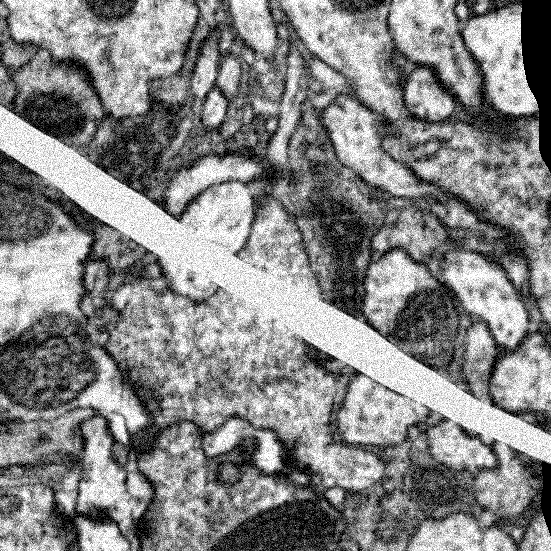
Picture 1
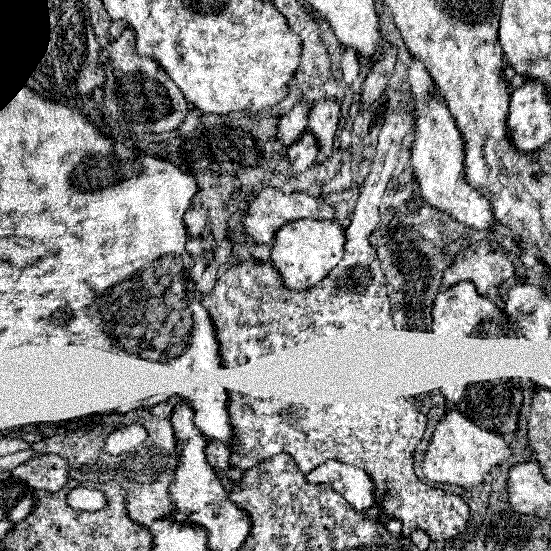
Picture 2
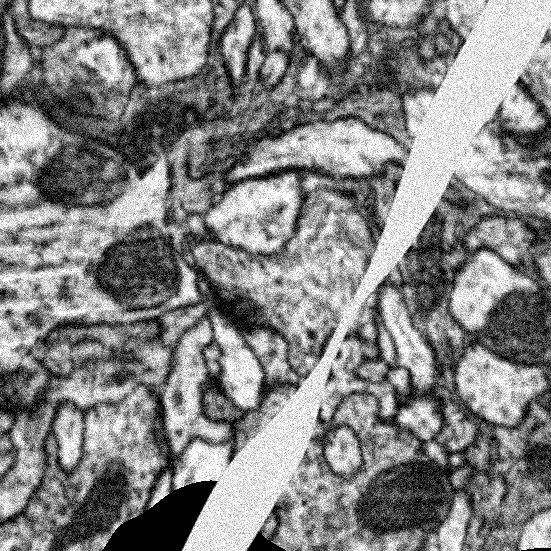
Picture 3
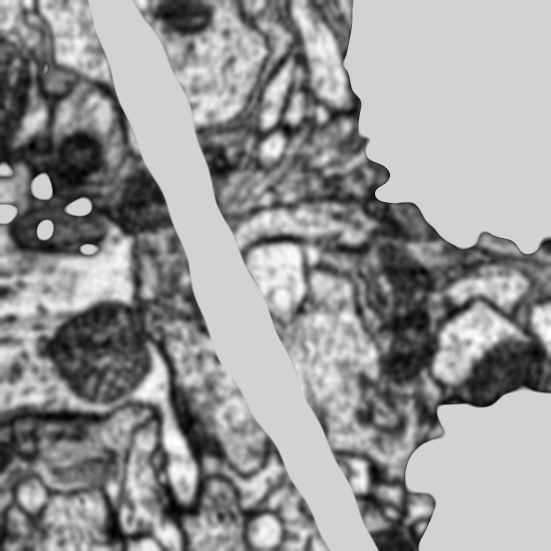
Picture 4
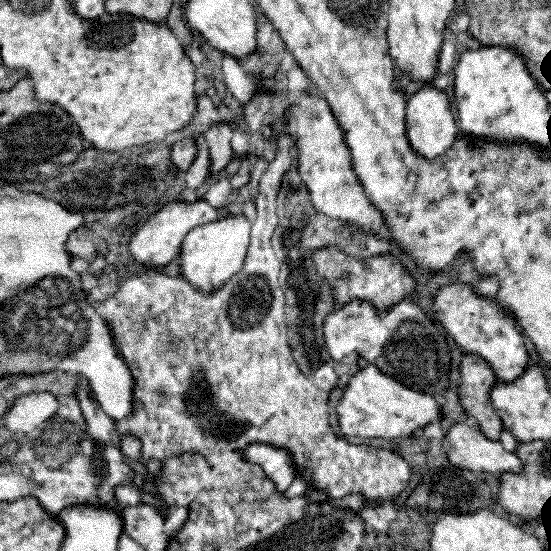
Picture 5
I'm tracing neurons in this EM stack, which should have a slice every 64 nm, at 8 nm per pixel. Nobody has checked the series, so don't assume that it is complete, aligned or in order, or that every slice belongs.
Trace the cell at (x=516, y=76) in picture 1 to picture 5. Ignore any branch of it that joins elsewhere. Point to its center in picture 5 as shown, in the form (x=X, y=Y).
(x=499, y=102)

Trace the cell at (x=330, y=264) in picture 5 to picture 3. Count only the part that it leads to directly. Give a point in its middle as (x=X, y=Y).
(x=509, y=237)

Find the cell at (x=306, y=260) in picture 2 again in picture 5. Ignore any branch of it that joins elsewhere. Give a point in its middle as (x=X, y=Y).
(x=212, y=255)

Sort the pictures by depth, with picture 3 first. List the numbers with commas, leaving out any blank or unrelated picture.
3, 4, 1, 2, 5

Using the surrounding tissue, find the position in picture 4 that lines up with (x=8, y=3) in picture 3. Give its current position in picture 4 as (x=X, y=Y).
(x=34, y=45)

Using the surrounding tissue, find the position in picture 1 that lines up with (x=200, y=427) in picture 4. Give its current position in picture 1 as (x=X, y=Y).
(x=159, y=386)

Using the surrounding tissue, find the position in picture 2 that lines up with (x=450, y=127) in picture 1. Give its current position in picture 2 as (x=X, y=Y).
(x=539, y=163)

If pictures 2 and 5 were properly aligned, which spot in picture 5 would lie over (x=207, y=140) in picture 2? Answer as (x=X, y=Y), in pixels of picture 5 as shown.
(x=105, y=174)

